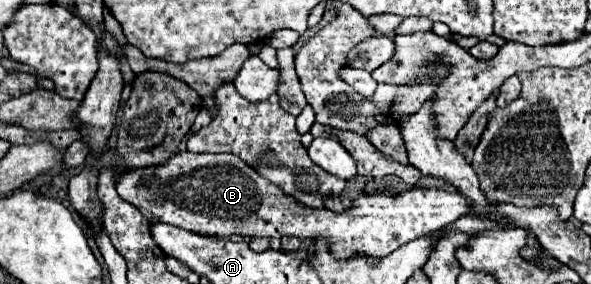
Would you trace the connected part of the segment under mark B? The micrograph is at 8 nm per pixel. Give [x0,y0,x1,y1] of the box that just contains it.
[115,150,473,258]

